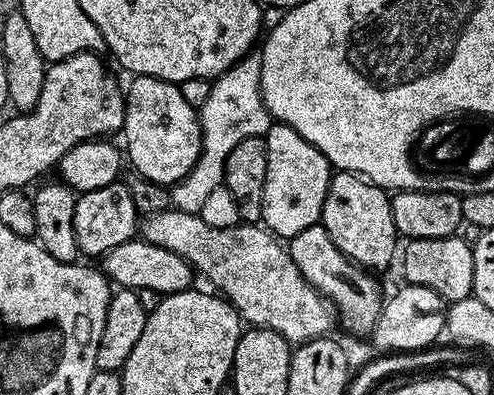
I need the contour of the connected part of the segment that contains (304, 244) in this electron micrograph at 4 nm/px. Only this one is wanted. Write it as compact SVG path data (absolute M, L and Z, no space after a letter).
M320 224L304 228L304 232L289 239L288 249L302 275L318 289L319 294L336 311L337 317L340 319L340 326L342 322L343 328L351 330L354 334L369 335L373 331L384 305L383 295L378 295L373 280L366 275L369 273L362 272L355 282L349 282L346 279L348 259L345 254L339 252L334 241L330 239L330 233Z

